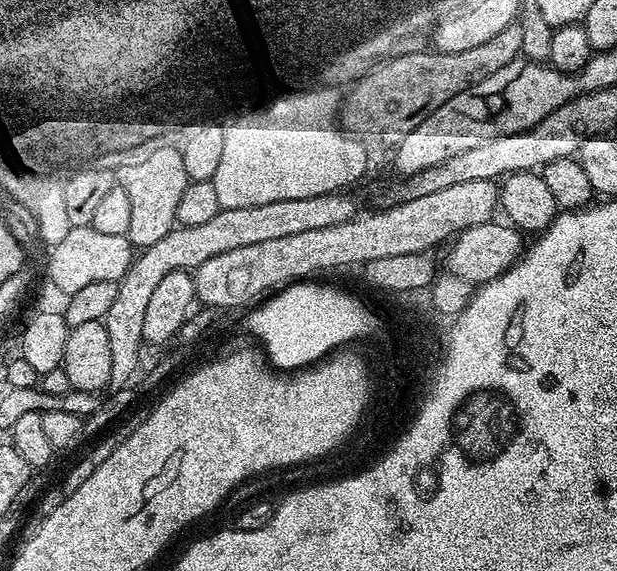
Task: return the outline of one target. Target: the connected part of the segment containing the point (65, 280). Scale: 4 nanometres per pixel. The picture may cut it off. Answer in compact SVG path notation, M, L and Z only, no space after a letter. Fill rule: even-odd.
M89 226L70 229L62 242L50 248L50 254L52 257L48 260L48 276L53 286L63 294L71 294L82 290L82 286L90 286L90 282L120 281L132 265L134 245L127 236L102 234Z

